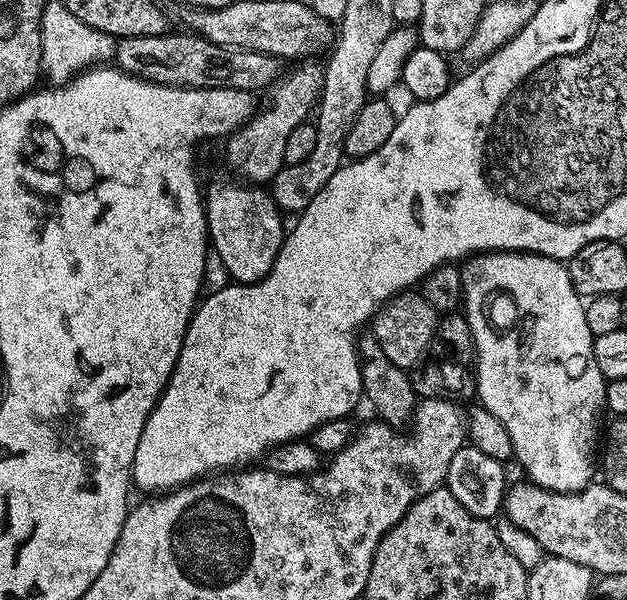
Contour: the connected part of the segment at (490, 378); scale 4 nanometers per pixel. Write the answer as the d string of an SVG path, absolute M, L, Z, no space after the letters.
M488 252L474 254L461 265L462 269L462 304L468 326L474 335L476 353L476 396L481 407L487 408L508 430L508 438L512 438L513 459L527 472L529 483L539 484L553 492L579 492L581 488L590 487L595 479L596 453L600 448L600 432L598 436L598 415L603 415L606 403L607 378L596 366L594 353L594 335L588 328L585 318L586 305L583 297L572 286L569 267L563 261L553 260L535 252Z

